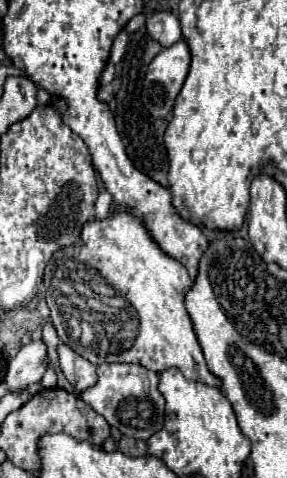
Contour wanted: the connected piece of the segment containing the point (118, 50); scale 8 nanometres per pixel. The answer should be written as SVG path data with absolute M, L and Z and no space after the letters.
M123 30L123 32L119 32L119 36L115 38L113 48L111 48L111 56L109 56L109 62L111 62L111 64L117 64L117 62L123 58L125 48L127 48L127 40L129 40L127 32L125 32L125 30Z

